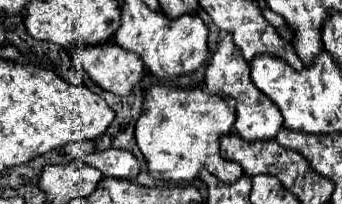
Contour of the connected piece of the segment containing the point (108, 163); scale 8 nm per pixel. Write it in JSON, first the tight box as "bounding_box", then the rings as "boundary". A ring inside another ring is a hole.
{"bounding_box":[83,148,139,180],"boundary":[[[109,148],[103,152],[93,152],[93,154],[87,154],[83,162],[97,168],[103,176],[109,176],[109,178],[135,180],[139,174],[139,160],[127,150]]]}

